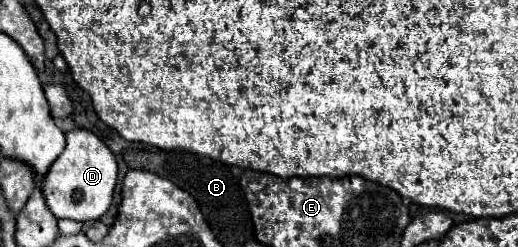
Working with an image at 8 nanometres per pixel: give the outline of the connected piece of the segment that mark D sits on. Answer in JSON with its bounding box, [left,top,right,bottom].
[41,128,117,222]

